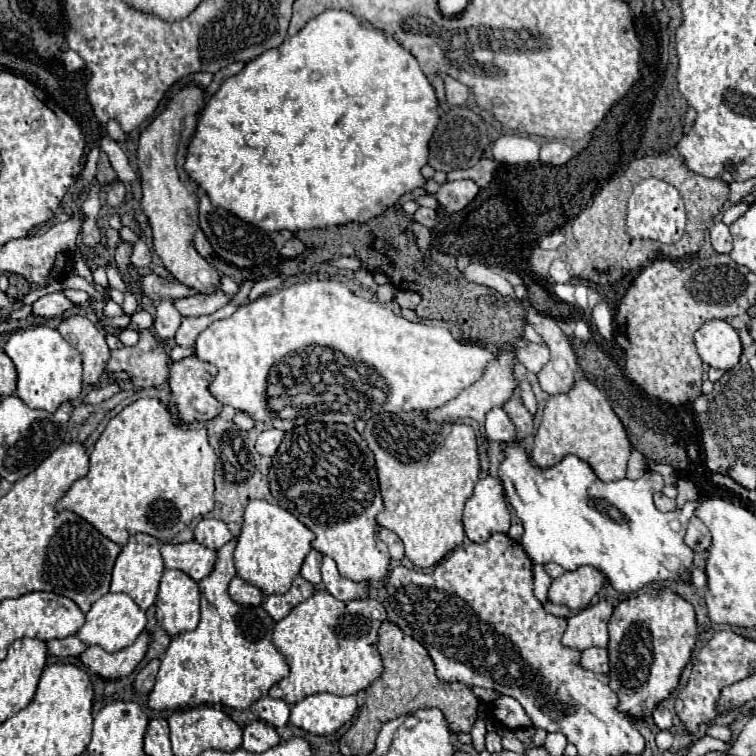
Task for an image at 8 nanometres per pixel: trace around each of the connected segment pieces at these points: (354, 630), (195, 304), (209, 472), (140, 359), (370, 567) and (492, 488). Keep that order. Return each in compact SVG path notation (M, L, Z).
M326 590L314 592L274 626L274 646L290 666L288 678L270 688L272 698L298 704L310 694L330 692L338 696L366 690L384 670L378 652L378 628L386 620L386 610L378 600L336 600Z
M216 290L212 294L194 294L194 296L176 300L176 308L180 310L182 316L202 316L202 314L210 316L216 310L220 310L222 306L230 304L230 300L232 300L232 296L228 296L222 290Z
M142 398L126 406L108 422L90 454L88 474L70 486L56 502L56 508L72 510L120 546L136 532L156 536L160 542L170 542L178 532L190 526L194 518L214 510L214 466L216 454L208 444L206 428L196 430L178 426L170 410L158 398Z
M140 330L140 340L132 348L112 350L106 372L124 370L136 388L160 386L168 380L168 354L152 330Z
M312 422L312 424L304 424L304 426L296 426L292 428L290 432L286 432L274 460L272 460L272 468L270 468L270 474L268 474L268 480L270 480L270 492L272 496L276 498L276 502L290 510L304 526L308 526L314 534L316 534L316 540L312 542L312 546L330 556L336 564L338 564L338 570L344 578L350 578L350 580L384 580L386 572L388 572L388 564L390 564L390 556L388 556L388 548L378 536L380 526L376 524L376 514L384 508L382 504L382 496L380 496L380 486L378 486L378 476L376 476L376 466L374 466L374 454L372 450L368 448L368 444L364 442L364 438L356 432L354 424L322 424L322 422Z
M482 476L474 494L464 506L464 530L474 544L486 542L492 534L508 534L510 528L510 510L504 500L498 478Z

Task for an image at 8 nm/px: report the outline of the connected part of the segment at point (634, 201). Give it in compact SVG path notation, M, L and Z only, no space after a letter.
M646 178L642 180L628 198L628 216L626 216L626 234L630 238L656 240L662 244L674 244L684 234L684 202L680 192L666 184L664 180Z

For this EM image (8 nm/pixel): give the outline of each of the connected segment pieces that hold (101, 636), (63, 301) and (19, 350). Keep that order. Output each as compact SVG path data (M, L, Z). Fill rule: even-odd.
M108 592L98 602L92 604L90 612L86 614L86 624L80 628L80 632L76 636L90 646L98 644L108 652L116 652L126 646L132 646L144 628L146 628L144 610L140 610L140 606L128 594Z
M54 292L54 294L42 296L34 302L32 314L42 316L42 318L54 318L54 316L62 316L70 308L74 308L74 304L62 292Z
M36 326L30 330L18 330L6 342L4 352L16 366L18 388L16 396L30 408L42 408L54 412L62 402L72 402L82 392L82 360L80 352L70 346L56 328Z

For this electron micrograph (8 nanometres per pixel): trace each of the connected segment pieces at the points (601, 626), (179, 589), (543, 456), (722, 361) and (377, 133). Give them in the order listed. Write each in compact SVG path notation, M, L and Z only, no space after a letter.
M600 600L578 614L568 618L568 628L562 636L562 644L586 650L592 646L608 646L608 620L614 606L608 600Z
M164 570L156 598L156 618L170 636L194 630L200 620L198 582L182 570Z
M584 374L566 394L554 394L548 398L530 456L534 464L548 468L560 462L566 454L576 454L594 468L600 480L612 482L626 478L630 452L632 446L620 418L612 410L602 390Z
M710 320L696 330L694 342L702 362L718 370L732 370L742 354L738 332L726 320Z
M326 10L320 16L312 18L298 34L294 34L292 38L286 38L278 48L272 48L260 54L256 60L250 60L240 74L228 78L220 86L220 90L208 100L208 104L202 110L202 116L196 126L196 134L188 148L188 158L186 158L184 168L188 176L206 190L212 204L228 208L228 212L268 232L274 232L274 230L296 232L296 230L344 226L350 220L358 224L366 224L368 220L392 208L410 190L424 186L426 180L422 178L420 170L422 166L428 164L428 142L436 130L438 120L440 120L438 98L436 98L434 86L428 82L416 58L408 50L404 50L394 40L392 34L380 28L374 28L368 22L360 22L350 12Z

